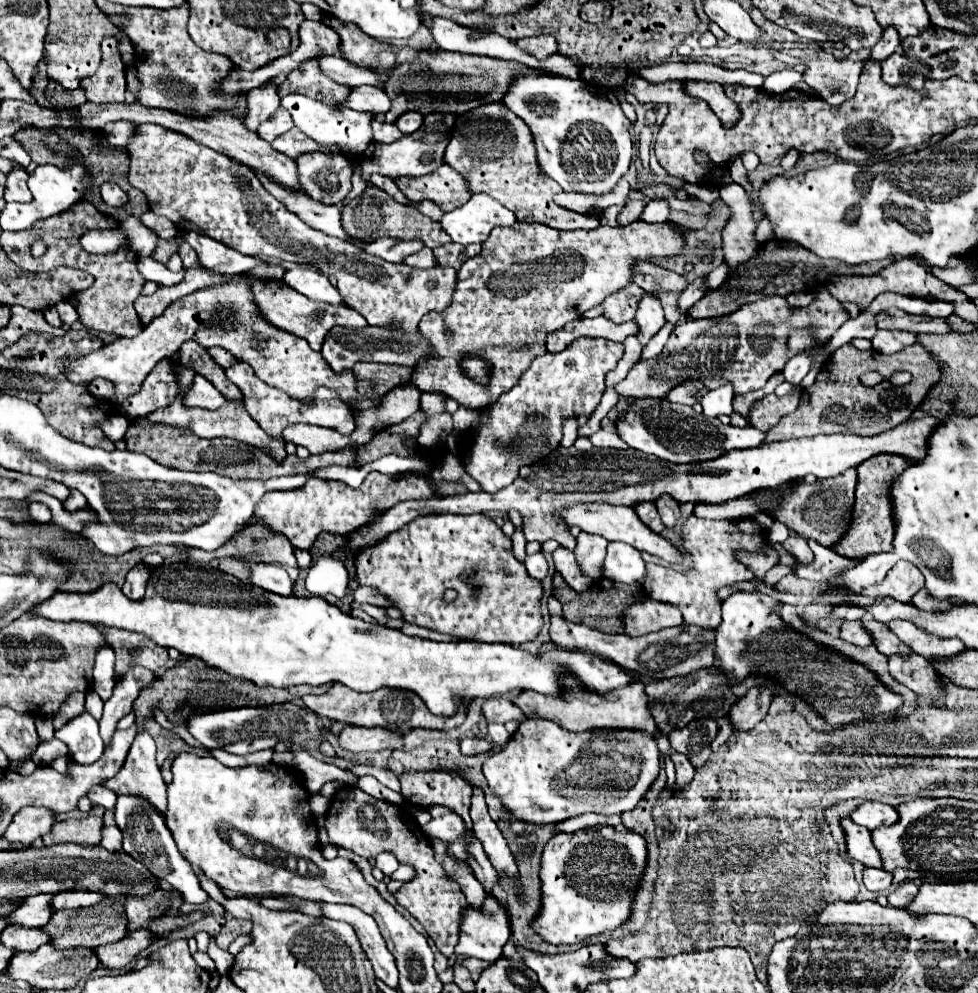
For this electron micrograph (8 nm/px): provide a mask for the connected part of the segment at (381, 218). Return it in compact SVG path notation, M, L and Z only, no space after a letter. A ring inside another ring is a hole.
M367 186L359 198L351 200L347 206L341 208L341 224L351 238L359 238L361 242L377 240L383 236L391 236L397 240L421 240L427 248L437 248L445 242L451 242L449 234L441 228L439 222L431 222L429 218L419 214L413 206L395 202L389 194L375 186Z

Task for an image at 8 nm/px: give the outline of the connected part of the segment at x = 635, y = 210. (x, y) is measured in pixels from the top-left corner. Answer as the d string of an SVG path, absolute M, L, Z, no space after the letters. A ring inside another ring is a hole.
M635 202L635 204L625 204L623 210L617 214L617 222L619 222L621 226L627 226L627 224L639 220L641 210L643 210L643 202L641 202L641 204L639 204L639 202Z

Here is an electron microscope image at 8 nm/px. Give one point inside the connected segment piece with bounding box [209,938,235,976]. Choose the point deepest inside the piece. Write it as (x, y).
(223, 960)

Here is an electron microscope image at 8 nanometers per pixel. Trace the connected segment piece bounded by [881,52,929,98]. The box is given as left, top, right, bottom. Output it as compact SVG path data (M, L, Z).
M899 52L891 54L891 58L887 58L887 62L881 64L883 68L883 82L889 86L909 86L913 88L917 94L921 94L923 98L927 98L927 90L925 90L925 76L917 76L915 74L915 66L911 64L911 60Z

